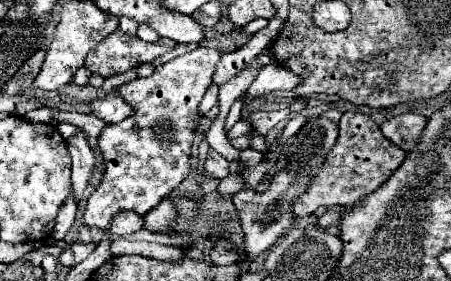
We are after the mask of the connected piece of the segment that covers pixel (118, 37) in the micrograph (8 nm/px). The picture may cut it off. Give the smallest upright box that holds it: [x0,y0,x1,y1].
[85,29,177,77]

